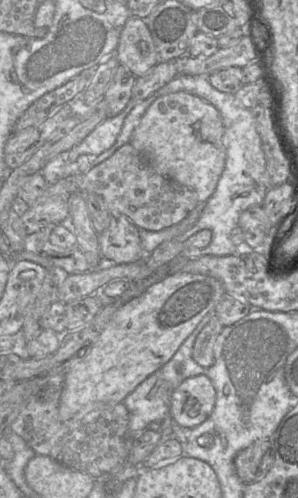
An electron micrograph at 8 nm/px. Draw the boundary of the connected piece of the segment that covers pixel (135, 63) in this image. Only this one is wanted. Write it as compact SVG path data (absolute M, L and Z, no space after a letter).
M131 16L127 20L114 55L136 77L145 75L159 63L152 36L141 18Z

